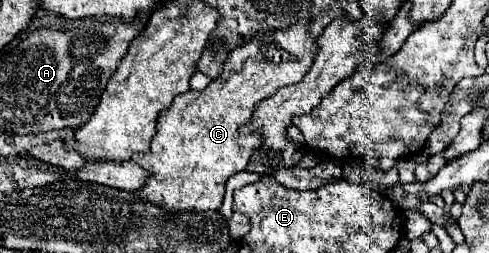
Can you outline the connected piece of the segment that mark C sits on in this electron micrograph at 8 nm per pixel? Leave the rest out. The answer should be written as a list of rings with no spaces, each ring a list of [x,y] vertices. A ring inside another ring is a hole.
[[[296,22],[284,32],[268,32],[268,36],[252,40],[246,48],[234,48],[228,54],[220,78],[212,80],[212,84],[200,92],[188,90],[176,96],[172,106],[160,112],[150,152],[134,158],[134,162],[148,172],[146,184],[134,190],[136,198],[156,204],[168,214],[218,210],[224,198],[226,180],[244,170],[252,152],[260,146],[258,132],[248,136],[240,132],[240,128],[250,122],[254,108],[262,100],[276,94],[278,88],[302,80],[316,52],[318,44],[308,36],[308,24],[304,22]],[[264,40],[276,40],[276,44],[294,54],[296,60],[282,64],[264,60],[264,56],[260,56],[260,44],[264,44]]]

